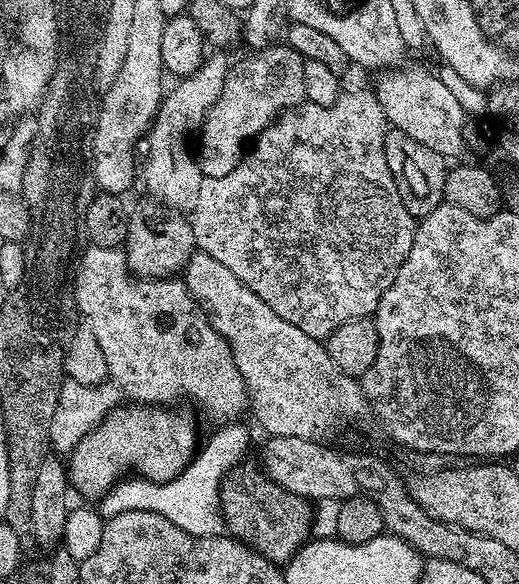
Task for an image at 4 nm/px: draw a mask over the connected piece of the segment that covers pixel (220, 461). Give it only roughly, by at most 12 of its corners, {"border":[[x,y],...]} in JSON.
{"border":[[238,421],[202,442],[171,481],[125,477],[102,516],[159,513],[192,535],[220,535],[221,484],[242,462]]}

